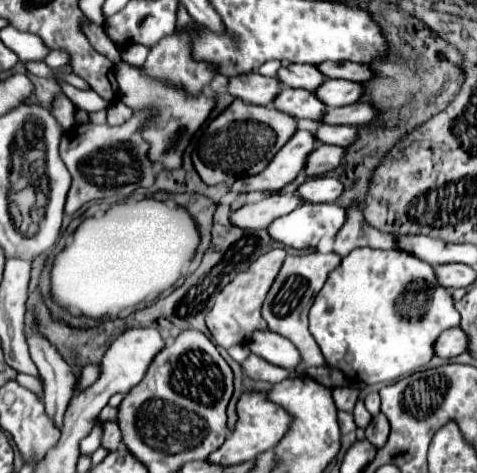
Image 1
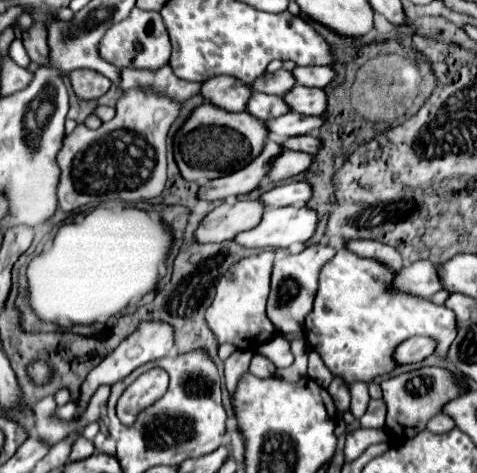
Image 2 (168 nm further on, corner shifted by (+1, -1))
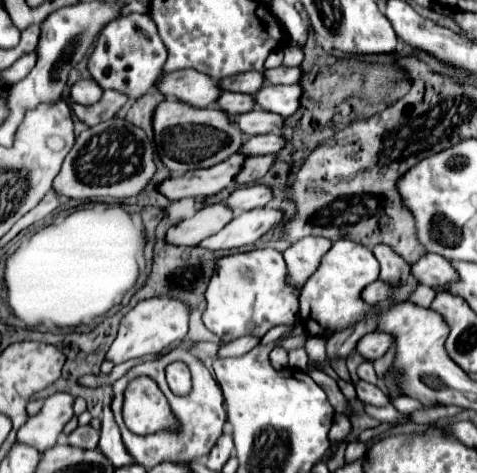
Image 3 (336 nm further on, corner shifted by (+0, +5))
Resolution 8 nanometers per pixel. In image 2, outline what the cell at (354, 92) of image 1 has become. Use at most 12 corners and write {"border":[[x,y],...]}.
{"border":[[294,85],[284,103],[294,113],[320,115],[324,91]]}

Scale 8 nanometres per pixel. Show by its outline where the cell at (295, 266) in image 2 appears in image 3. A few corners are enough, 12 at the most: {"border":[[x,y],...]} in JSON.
{"border":[[305,237],[283,251],[287,285],[301,293],[333,243]]}

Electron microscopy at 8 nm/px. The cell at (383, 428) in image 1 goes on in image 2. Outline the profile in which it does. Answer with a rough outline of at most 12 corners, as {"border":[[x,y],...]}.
{"border":[[372,399],[360,419],[362,427],[382,429],[386,403]]}

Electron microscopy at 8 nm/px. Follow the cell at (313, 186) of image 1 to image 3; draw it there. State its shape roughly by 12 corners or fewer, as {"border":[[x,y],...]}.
{"border":[[267,185],[233,191],[225,203],[235,213],[265,207],[273,199]]}

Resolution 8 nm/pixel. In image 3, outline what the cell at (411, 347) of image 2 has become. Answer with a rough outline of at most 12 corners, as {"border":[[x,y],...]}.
{"border":[[375,333],[361,337],[355,349],[375,361],[389,351],[393,335]]}

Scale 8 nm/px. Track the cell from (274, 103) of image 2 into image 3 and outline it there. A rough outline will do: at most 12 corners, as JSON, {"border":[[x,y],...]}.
{"border":[[223,91],[219,107],[229,115],[255,109],[253,95]]}

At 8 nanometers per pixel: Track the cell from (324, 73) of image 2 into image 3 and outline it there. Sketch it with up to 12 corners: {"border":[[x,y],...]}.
{"border":[[301,67],[265,71],[267,83],[299,83]]}

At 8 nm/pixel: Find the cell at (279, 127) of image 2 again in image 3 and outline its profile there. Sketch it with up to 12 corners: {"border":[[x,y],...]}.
{"border":[[263,109],[233,117],[249,137],[261,133],[279,133],[277,113]]}

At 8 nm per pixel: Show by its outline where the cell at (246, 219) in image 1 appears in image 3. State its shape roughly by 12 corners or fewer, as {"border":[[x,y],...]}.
{"border":[[225,203],[205,205],[167,231],[173,245],[199,245],[235,217]]}

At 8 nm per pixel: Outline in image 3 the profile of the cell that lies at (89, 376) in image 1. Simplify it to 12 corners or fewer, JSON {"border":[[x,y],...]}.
{"border":[[53,393],[17,441],[43,453],[73,417],[73,397]]}

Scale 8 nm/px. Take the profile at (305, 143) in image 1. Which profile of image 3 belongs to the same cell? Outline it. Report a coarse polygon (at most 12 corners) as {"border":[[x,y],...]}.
{"border":[[245,153],[221,165],[167,179],[159,191],[171,201],[217,195],[241,171]]}

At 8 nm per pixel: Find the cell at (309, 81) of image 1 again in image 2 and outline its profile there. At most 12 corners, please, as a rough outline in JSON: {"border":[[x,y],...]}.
{"border":[[290,71],[264,73],[250,89],[266,95],[286,95],[294,77]]}

